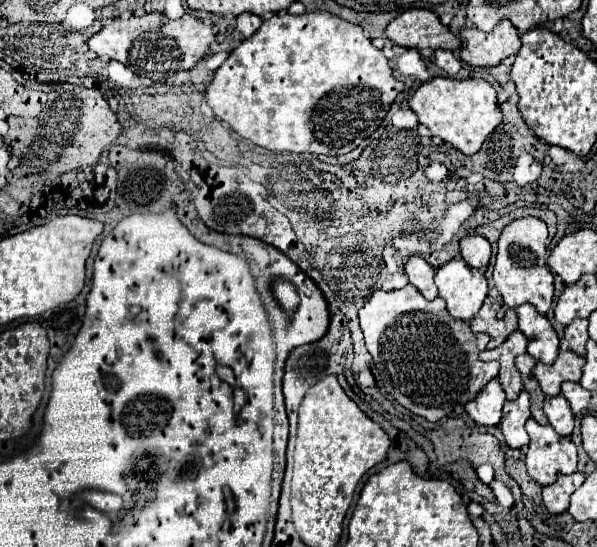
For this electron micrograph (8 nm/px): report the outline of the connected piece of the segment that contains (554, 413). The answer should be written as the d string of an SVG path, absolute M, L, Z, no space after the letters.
M559 394L553 398L545 398L545 414L549 418L549 424L555 428L561 436L571 436L573 432L573 412L569 408L569 402Z

